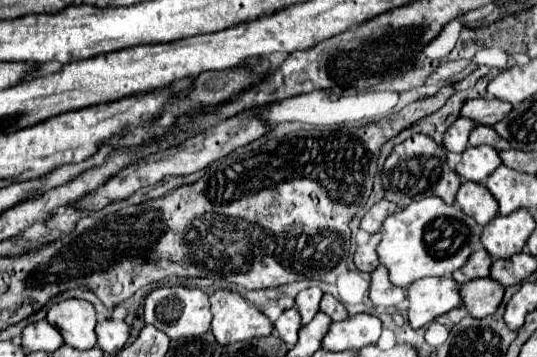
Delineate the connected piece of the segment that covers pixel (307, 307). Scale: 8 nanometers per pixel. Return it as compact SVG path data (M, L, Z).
M318 286L306 288L296 296L296 308L300 312L302 324L308 324L312 320L312 316L318 312L318 304L322 298L322 290Z

